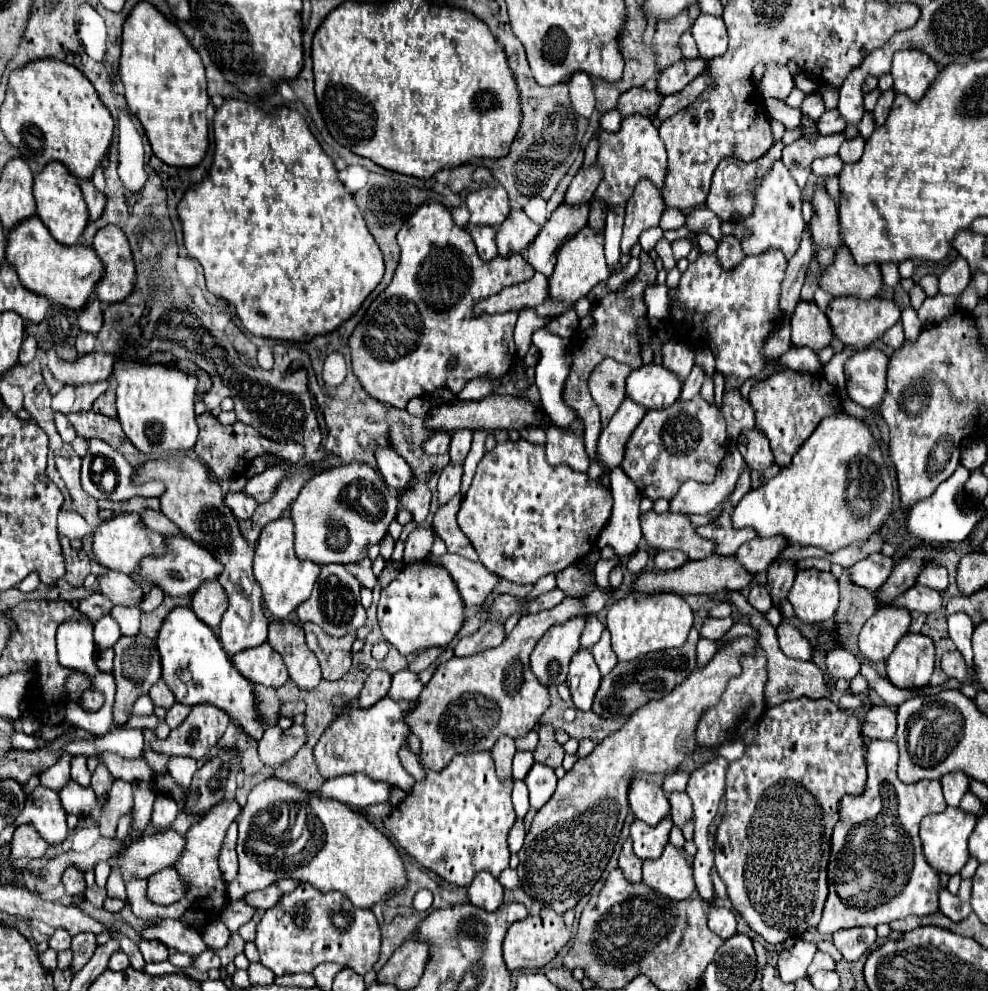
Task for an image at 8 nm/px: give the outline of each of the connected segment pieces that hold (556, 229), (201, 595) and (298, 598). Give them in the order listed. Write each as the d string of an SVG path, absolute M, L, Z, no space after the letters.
M558 207L552 213L538 237L528 245L528 251L524 251L524 257L530 261L534 271L550 277L558 249L586 225L588 209L590 207L570 211L570 207Z
M214 579L202 583L192 595L192 611L212 629L220 625L226 607L228 607L228 599L222 591L222 585L216 583Z
M290 517L276 519L262 529L260 539L256 543L254 577L262 587L266 609L274 619L286 621L288 615L294 613L296 607L310 597L312 587L318 579L318 573L320 573L320 567L316 563L302 561L294 555L294 527L290 523Z

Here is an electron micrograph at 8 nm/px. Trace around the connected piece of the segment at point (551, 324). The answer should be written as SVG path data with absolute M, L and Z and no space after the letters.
M570 307L566 313L554 317L552 321L548 321L544 327L550 329L552 333L556 333L556 335L562 335L562 337L568 339L568 337L572 337L572 335L576 333L576 329L578 329L578 313L576 313L574 307Z

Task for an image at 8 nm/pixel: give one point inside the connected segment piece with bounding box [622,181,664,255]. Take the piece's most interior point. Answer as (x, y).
(645, 207)

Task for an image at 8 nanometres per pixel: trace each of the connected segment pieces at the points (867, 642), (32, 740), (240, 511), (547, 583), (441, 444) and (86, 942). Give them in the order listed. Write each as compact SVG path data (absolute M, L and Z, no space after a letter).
M880 607L860 631L860 653L876 663L886 661L896 643L908 633L910 613L900 607Z
M16 731L14 735L12 735L12 747L16 749L38 749L38 747L46 747L46 743L44 741L40 741L40 739L36 739L36 737L28 737L24 731Z
M244 491L228 493L228 495L226 495L226 503L230 503L230 509L234 511L234 515L236 515L238 519L248 519L248 517L256 511L256 507L258 507L256 499L250 497L250 495L244 493Z
M549 574L542 579L539 579L536 584L534 590L528 594L525 599L535 599L541 594L544 594L556 587L556 576L555 574Z
M432 435L430 439L426 439L422 451L426 455L444 455L444 453L448 453L448 447L450 447L450 437L446 437L446 435Z
M82 933L82 935L72 937L72 947L70 947L72 953L74 953L74 961L70 965L72 975L76 975L90 961L96 947L98 945L96 945L96 935L94 933Z

